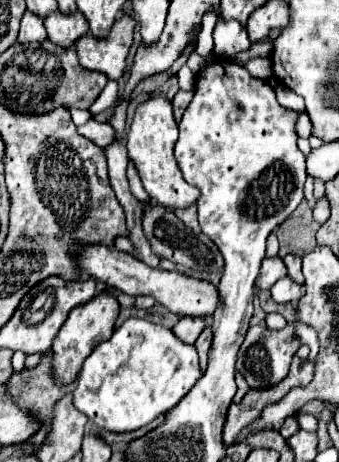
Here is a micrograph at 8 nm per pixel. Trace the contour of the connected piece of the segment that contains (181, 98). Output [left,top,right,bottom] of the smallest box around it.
[172,90,194,122]

